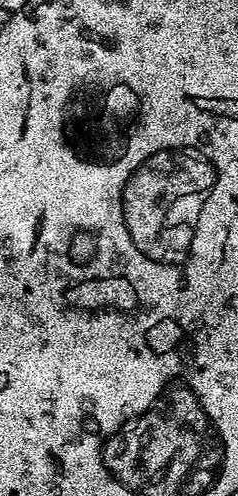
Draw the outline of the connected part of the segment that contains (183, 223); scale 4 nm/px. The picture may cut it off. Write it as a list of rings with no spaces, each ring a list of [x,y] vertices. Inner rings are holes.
[[[195,139],[195,143],[167,143],[167,147],[147,151],[147,155],[127,171],[127,179],[119,183],[119,223],[123,223],[127,243],[135,247],[135,255],[143,255],[143,259],[155,263],[155,267],[187,271],[187,263],[195,259],[195,235],[199,235],[199,223],[203,223],[203,211],[207,211],[215,187],[219,187],[219,163],[199,147],[199,139]]]

